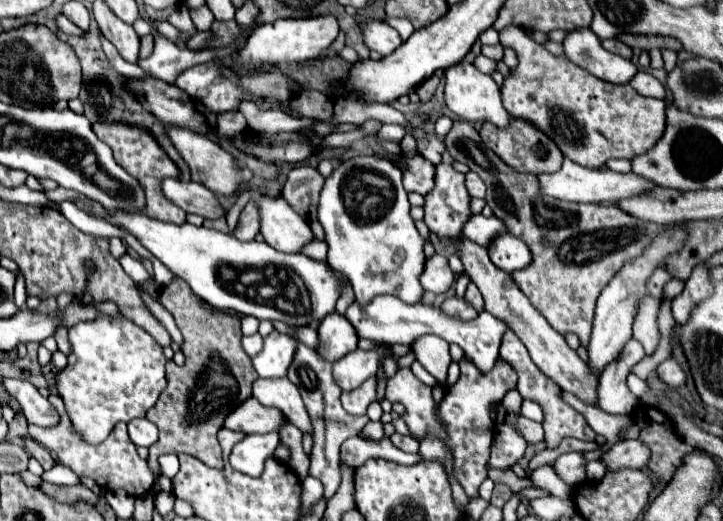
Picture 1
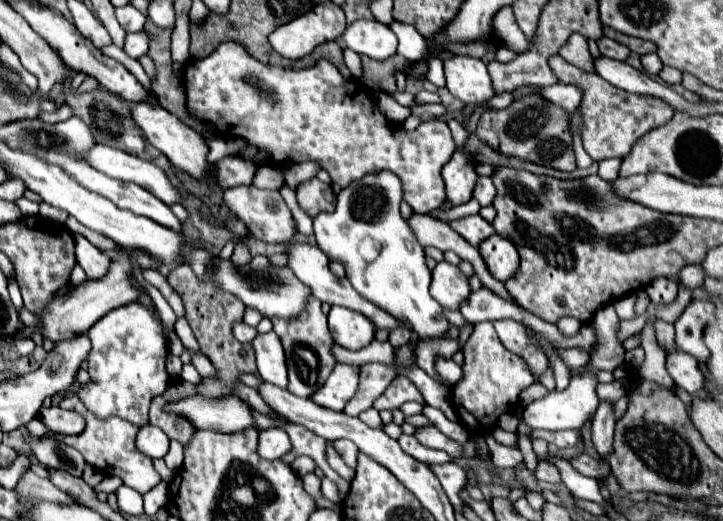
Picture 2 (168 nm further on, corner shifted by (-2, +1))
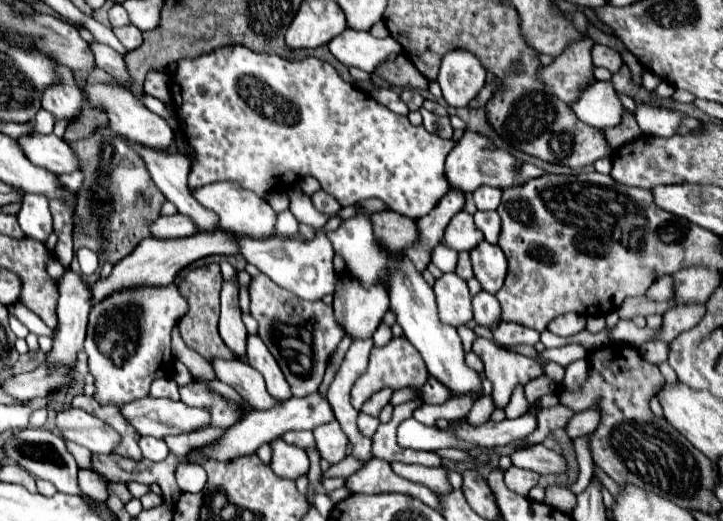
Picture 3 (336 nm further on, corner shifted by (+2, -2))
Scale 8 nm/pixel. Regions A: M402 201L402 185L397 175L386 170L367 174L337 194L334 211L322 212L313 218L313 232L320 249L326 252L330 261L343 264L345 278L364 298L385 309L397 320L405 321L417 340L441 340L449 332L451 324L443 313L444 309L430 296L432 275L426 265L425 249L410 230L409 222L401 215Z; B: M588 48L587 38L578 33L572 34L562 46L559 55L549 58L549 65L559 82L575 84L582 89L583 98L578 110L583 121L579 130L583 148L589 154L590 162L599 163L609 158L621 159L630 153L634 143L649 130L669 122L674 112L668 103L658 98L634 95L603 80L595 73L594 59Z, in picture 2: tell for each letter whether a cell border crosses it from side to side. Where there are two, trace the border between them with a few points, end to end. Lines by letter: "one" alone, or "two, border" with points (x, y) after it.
A: one
B: two, border (559, 55), (578, 68), (594, 73)

